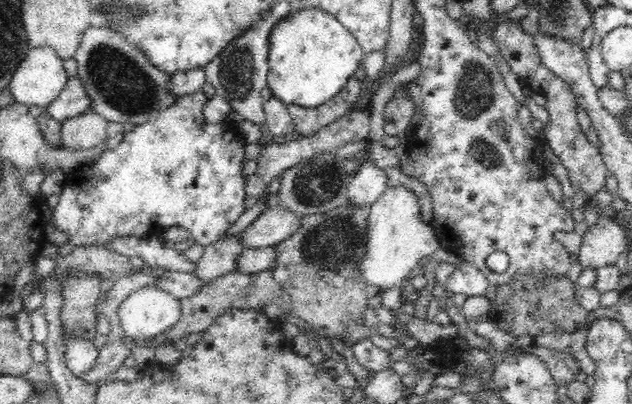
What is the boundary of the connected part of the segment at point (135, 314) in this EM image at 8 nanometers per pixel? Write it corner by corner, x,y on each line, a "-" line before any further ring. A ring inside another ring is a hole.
148,285
130,293
118,314
126,336
146,340
168,331
182,317
182,306
167,290

